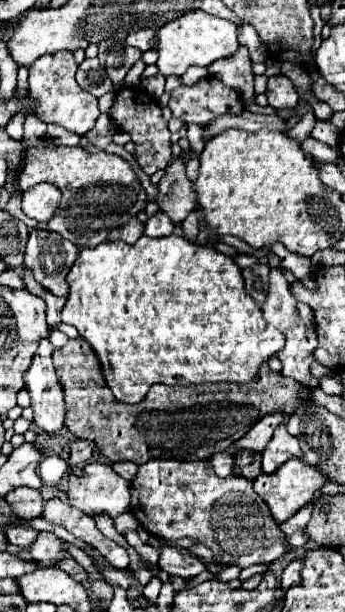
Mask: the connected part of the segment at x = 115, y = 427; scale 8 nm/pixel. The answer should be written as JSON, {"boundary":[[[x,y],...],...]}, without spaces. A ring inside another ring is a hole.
{"boundary":[[[82,338],[68,340],[62,348],[54,350],[54,368],[60,378],[62,390],[64,390],[64,400],[66,400],[66,422],[64,426],[76,436],[76,438],[86,438],[98,444],[98,450],[110,460],[110,462],[120,462],[120,460],[130,460],[134,464],[148,462],[152,458],[174,458],[174,460],[210,460],[216,452],[224,452],[234,440],[242,438],[264,414],[270,412],[284,412],[292,414],[298,406],[298,390],[304,388],[296,380],[290,380],[282,376],[280,372],[272,372],[268,364],[264,362],[260,366],[258,376],[248,382],[248,384],[236,384],[236,382],[220,382],[220,384],[199,384],[191,386],[168,386],[165,384],[154,384],[150,387],[147,395],[138,406],[128,406],[120,404],[112,394],[110,388],[106,386],[106,380],[102,374],[92,376],[90,368],[100,368],[98,356],[90,350],[90,344]],[[150,411],[158,414],[168,414],[172,416],[172,428],[156,428],[156,434],[140,434],[148,432],[150,424]]]}

